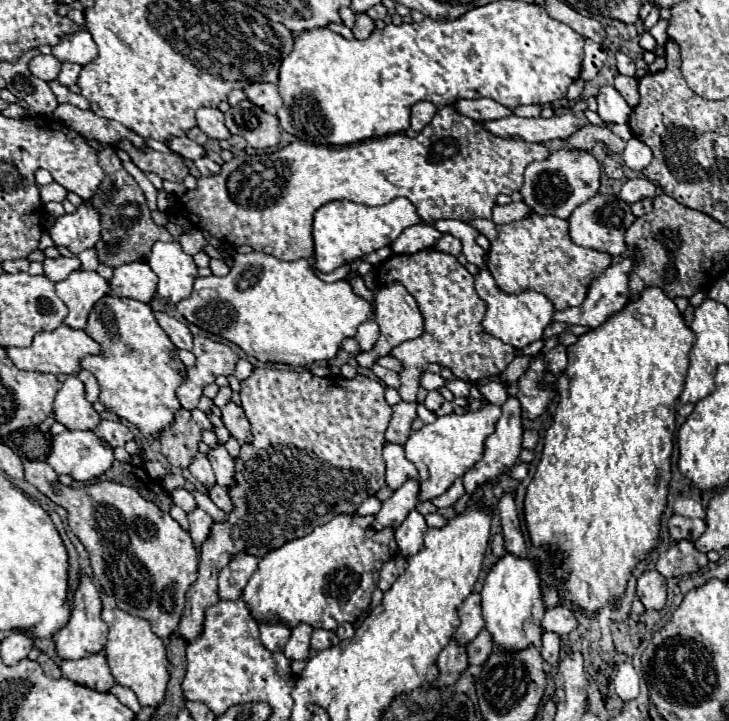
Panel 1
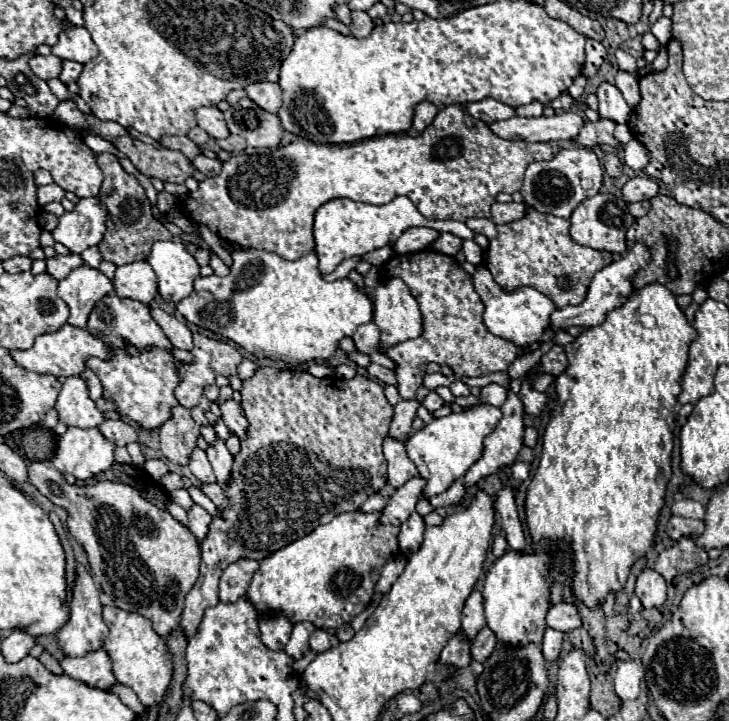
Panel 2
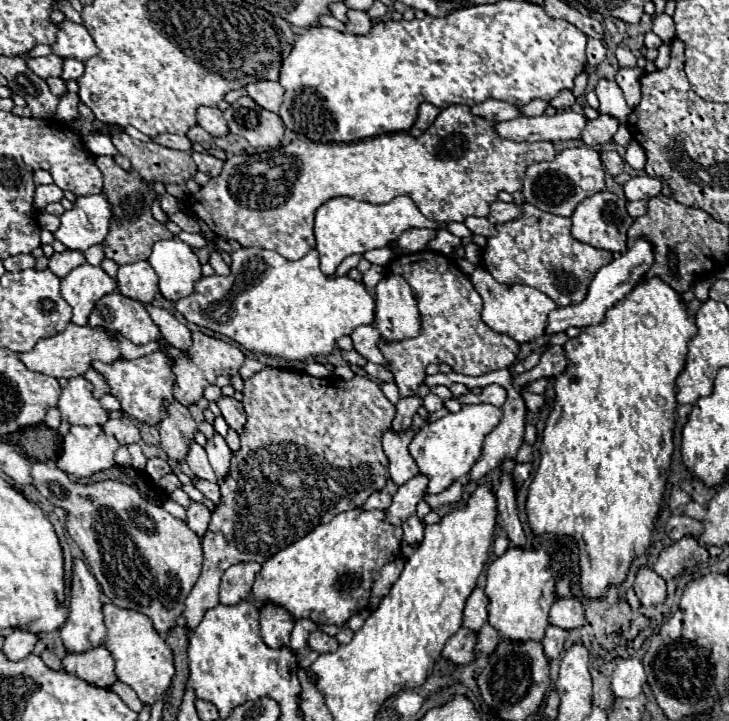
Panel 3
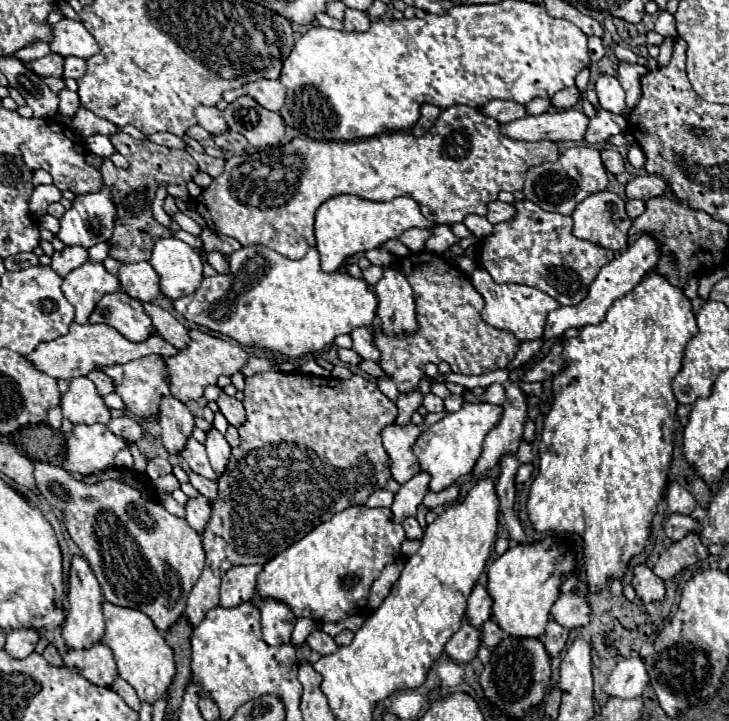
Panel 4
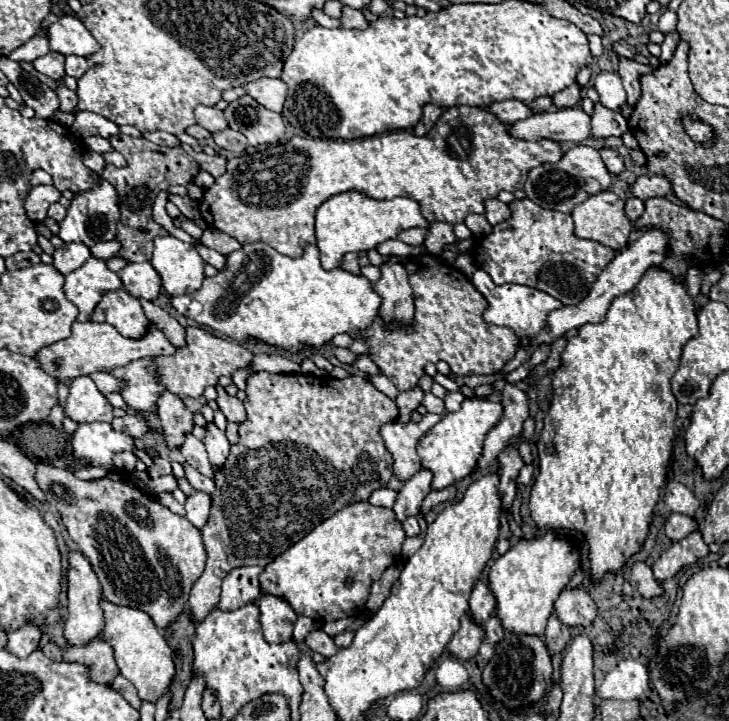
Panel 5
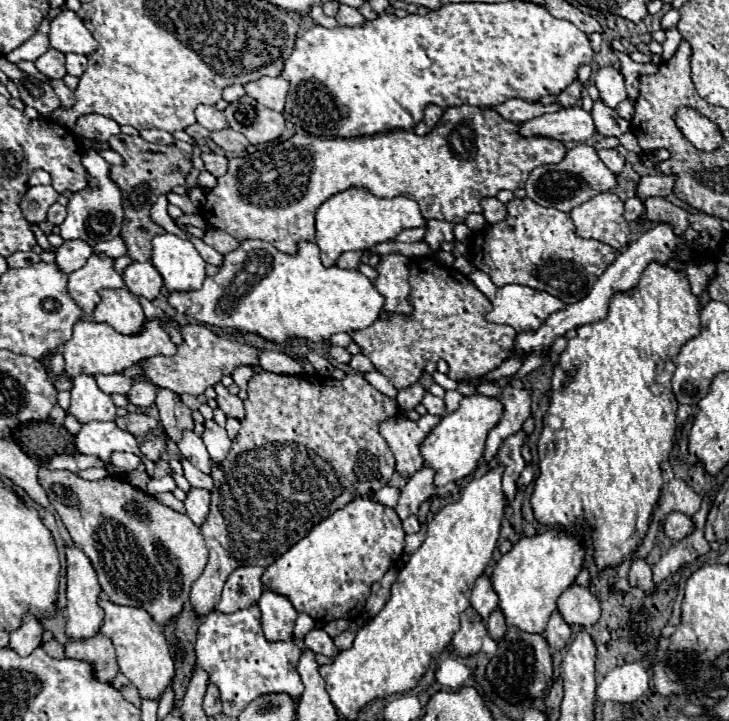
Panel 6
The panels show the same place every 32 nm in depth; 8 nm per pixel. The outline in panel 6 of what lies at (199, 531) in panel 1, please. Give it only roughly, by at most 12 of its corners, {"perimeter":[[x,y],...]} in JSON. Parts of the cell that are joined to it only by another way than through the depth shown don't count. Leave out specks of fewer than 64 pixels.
{"perimeter":[[200,488],[188,492],[186,516],[202,526],[210,510],[210,492]]}

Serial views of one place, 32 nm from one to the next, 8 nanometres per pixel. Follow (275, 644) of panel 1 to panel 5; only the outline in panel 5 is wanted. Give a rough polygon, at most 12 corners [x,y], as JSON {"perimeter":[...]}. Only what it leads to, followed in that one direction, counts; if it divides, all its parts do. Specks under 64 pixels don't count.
{"perimeter":[[260,596],[268,644],[292,640],[296,612],[276,596]]}

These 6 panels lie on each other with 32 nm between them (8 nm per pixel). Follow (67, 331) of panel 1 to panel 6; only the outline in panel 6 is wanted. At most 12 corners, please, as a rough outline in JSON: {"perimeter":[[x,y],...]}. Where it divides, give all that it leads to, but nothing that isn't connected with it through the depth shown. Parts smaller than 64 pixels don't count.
{"perimeter":[[158,320],[138,336],[76,322],[58,346],[64,376],[116,374],[177,346]]}

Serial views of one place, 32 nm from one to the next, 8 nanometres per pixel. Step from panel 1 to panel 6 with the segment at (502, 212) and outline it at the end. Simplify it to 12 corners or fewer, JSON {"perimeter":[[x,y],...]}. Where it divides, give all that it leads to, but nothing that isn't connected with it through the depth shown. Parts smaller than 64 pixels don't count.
{"perimeter":[[484,198],[484,218],[498,224],[508,216],[498,198]]}

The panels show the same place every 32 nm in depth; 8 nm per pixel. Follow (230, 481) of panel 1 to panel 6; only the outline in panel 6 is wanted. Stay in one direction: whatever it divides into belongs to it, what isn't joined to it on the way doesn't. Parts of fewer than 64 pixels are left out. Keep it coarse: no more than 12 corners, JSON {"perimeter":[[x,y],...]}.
{"perimeter":[[206,420],[202,436],[210,460],[220,464],[230,450],[226,430]]}

